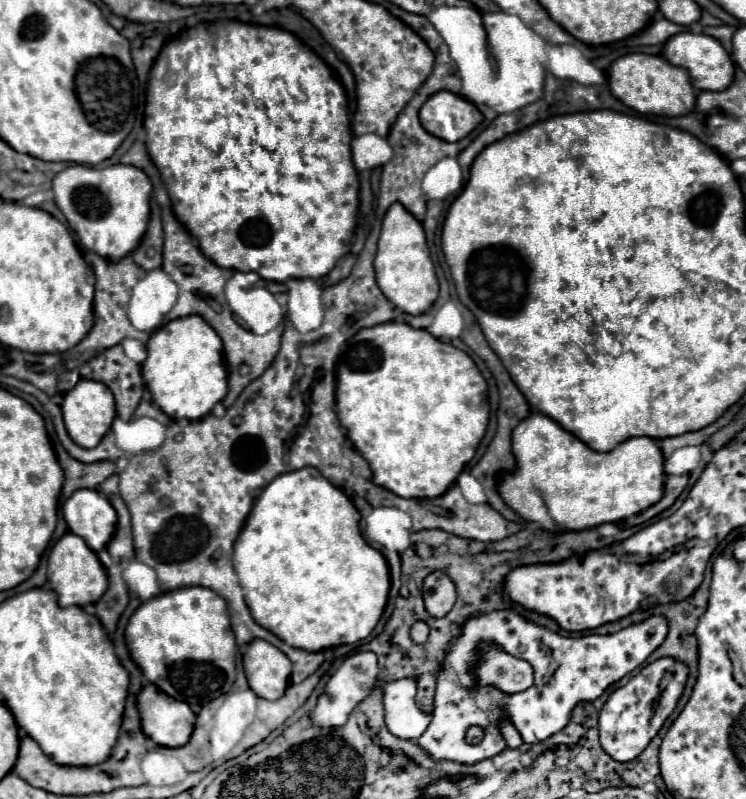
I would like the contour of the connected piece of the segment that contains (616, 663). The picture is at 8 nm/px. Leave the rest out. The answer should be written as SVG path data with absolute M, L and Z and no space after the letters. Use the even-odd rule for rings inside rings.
M500 610L468 620L462 628L462 636L454 640L450 652L446 654L444 668L438 674L432 722L416 742L434 760L454 760L462 764L474 764L492 758L506 748L506 740L500 732L502 718L514 724L524 742L528 744L542 742L552 734L560 732L568 724L572 710L576 708L578 702L592 702L600 698L610 684L618 682L638 666L642 666L646 658L662 644L664 638L666 638L666 628L662 616L650 616L648 620L628 626L616 634L608 636L592 634L580 638L566 638L554 634L542 626L524 620L512 610ZM480 644L486 644L482 658L480 658ZM476 668L478 668L478 680L474 672ZM478 682L494 684L504 692L516 692L516 694L504 694L506 696L504 710L498 708L494 714L488 716L486 712L478 710L474 700ZM470 726L480 726L484 730L484 740L478 746L470 746L464 740Z

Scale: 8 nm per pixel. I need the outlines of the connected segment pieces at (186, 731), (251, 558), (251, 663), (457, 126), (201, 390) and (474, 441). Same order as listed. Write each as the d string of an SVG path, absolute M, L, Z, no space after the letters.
M154 684L138 692L136 710L140 714L142 732L160 746L184 746L194 730L196 714L190 706L166 696L160 688L154 688Z
M300 468L274 478L258 496L232 556L252 618L286 644L308 652L354 644L370 636L388 602L390 570L386 558L364 542L358 524L360 512L316 468Z
M252 640L242 656L244 674L250 688L266 698L278 700L290 682L290 660L266 640Z
M442 90L424 102L420 108L420 122L432 136L446 142L456 142L482 122L482 114L472 102Z
M184 316L184 318L176 318L176 320L168 322L164 328L156 330L150 336L146 348L148 348L148 358L142 364L144 383L152 394L152 402L158 408L162 408L162 412L166 412L170 418L200 420L200 418L208 416L210 410L214 408L214 404L226 396L228 374L226 374L226 366L224 366L224 358L222 358L222 340L214 332L214 328L210 328L200 316Z
M400 322L364 328L348 340L338 368L336 408L354 448L370 464L374 484L402 498L442 496L472 460L486 432L490 410L486 380L466 352Z

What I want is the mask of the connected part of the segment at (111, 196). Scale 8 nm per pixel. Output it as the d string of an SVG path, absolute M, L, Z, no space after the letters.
M68 166L54 176L52 192L56 198L56 206L66 216L80 244L88 250L98 252L100 256L110 256L110 260L126 256L126 252L132 252L138 246L140 238L146 232L150 216L148 198L152 192L152 184L148 176L136 166Z

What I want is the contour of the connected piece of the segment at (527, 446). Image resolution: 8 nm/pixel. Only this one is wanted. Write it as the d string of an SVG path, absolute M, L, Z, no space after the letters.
M530 414L526 420L522 420L522 424L518 424L512 432L512 452L516 456L516 472L514 474L504 474L502 480L498 478L498 492L506 498L506 504L516 510L522 518L526 518L528 522L536 522L540 524L542 528L550 530L550 532L564 532L564 530L584 530L584 528L594 528L598 524L604 524L604 522L618 522L618 520L624 520L632 514L638 514L646 508L650 508L652 504L656 504L660 498L662 498L662 492L664 492L664 458L662 458L662 452L658 448L658 444L652 440L652 438L630 438L622 444L618 444L612 452L594 452L590 450L586 444L582 444L576 436L572 436L570 432L566 432L562 426L558 426L554 420L550 420L548 416L544 414Z

